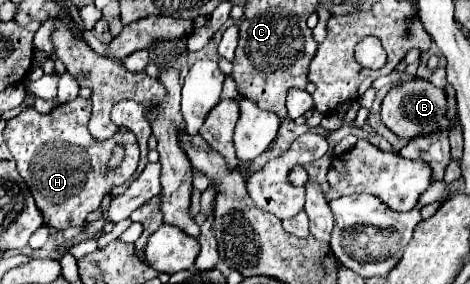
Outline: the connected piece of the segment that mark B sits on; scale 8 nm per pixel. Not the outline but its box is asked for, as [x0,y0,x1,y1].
[380,79,454,141]

